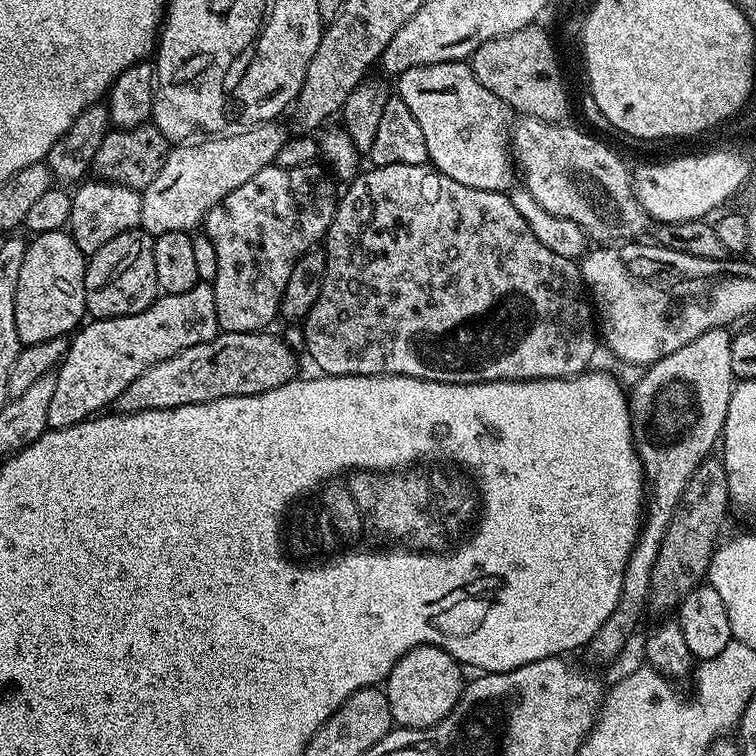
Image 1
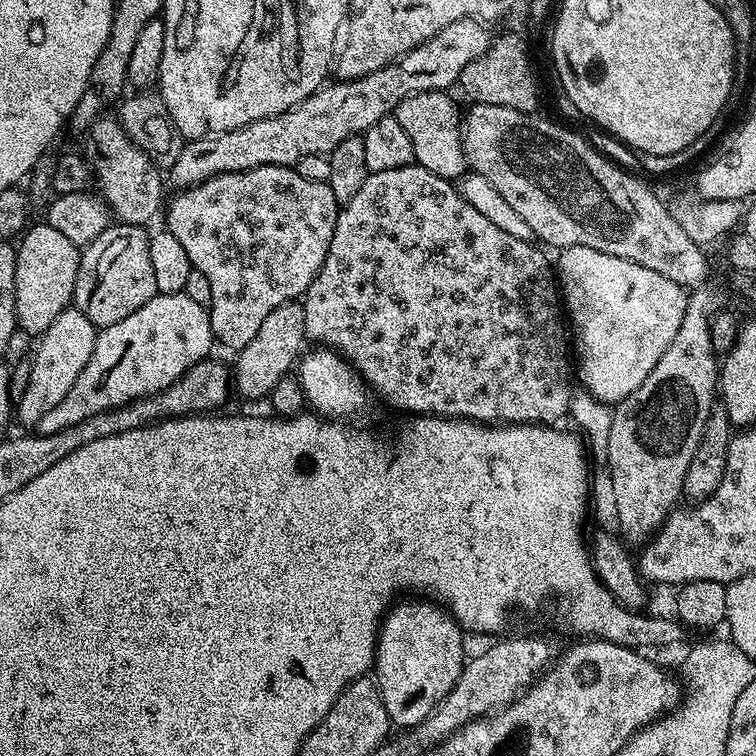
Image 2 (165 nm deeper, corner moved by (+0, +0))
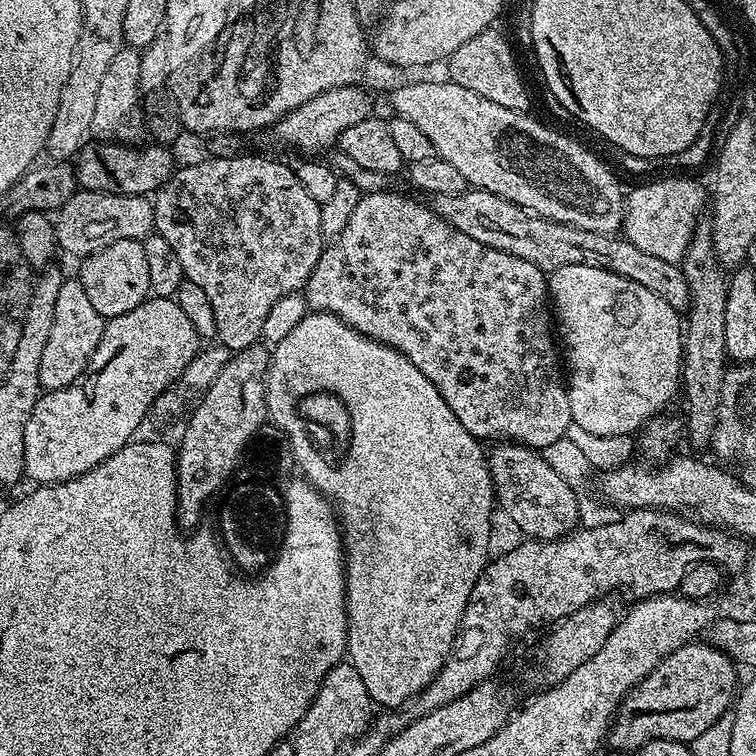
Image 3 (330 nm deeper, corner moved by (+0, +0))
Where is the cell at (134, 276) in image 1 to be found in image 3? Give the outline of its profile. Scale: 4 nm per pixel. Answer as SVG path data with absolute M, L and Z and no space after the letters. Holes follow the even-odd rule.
M119 240L93 252L81 264L84 265L78 273L80 285L82 290L86 290L86 298L90 298L90 303L100 316L121 316L149 299L150 273L146 267L146 250L141 241Z

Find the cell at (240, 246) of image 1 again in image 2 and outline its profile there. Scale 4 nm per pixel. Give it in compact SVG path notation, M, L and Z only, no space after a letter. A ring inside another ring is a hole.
M267 164L241 172L219 172L175 195L166 204L166 230L186 246L193 269L206 274L210 281L214 306L208 308L208 317L214 325L215 339L226 346L242 349L254 334L258 334L263 320L273 310L291 300L299 301L318 274L336 225L338 203L334 193L326 180L310 182L310 178L302 178L295 167Z

